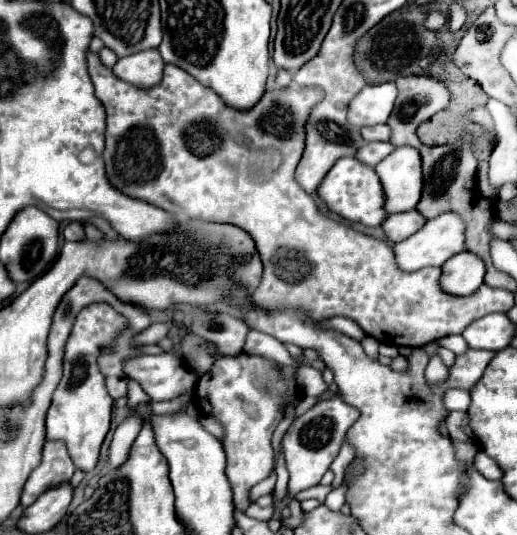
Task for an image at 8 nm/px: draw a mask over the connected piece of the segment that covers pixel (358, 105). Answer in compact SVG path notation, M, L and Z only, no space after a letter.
M387 82L379 86L365 86L351 100L347 120L351 120L353 126L385 124L393 110L395 96L397 96L395 82Z

